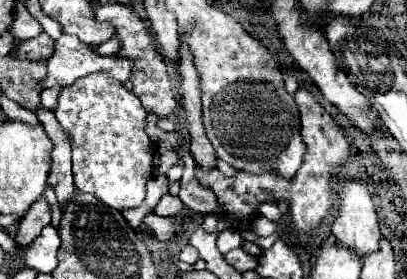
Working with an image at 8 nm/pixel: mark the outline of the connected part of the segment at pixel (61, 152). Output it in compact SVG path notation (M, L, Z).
M37 105L35 113L37 113L41 125L45 127L47 135L53 141L53 153L51 153L53 165L51 165L51 171L49 171L47 185L55 191L55 197L59 201L61 211L65 211L67 203L71 201L71 197L75 193L73 175L71 175L71 147L69 147L69 141L63 133L59 121L55 119L53 111L45 109L43 105Z

